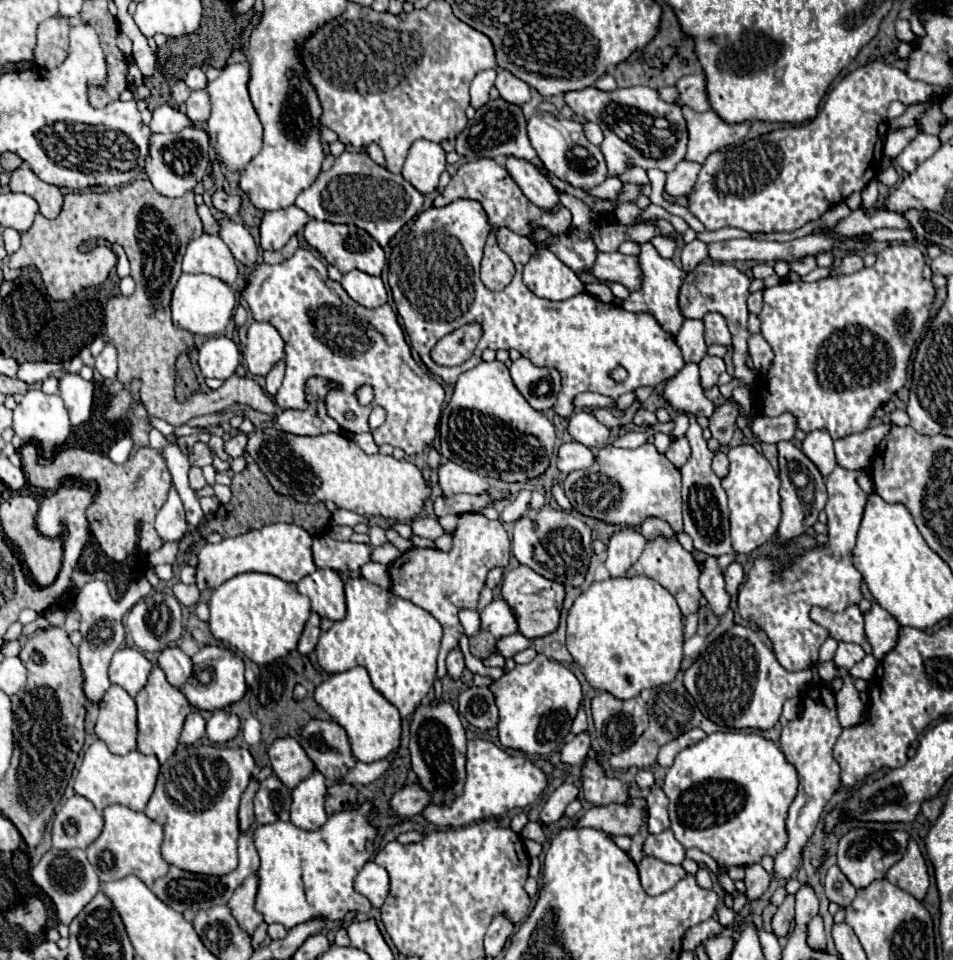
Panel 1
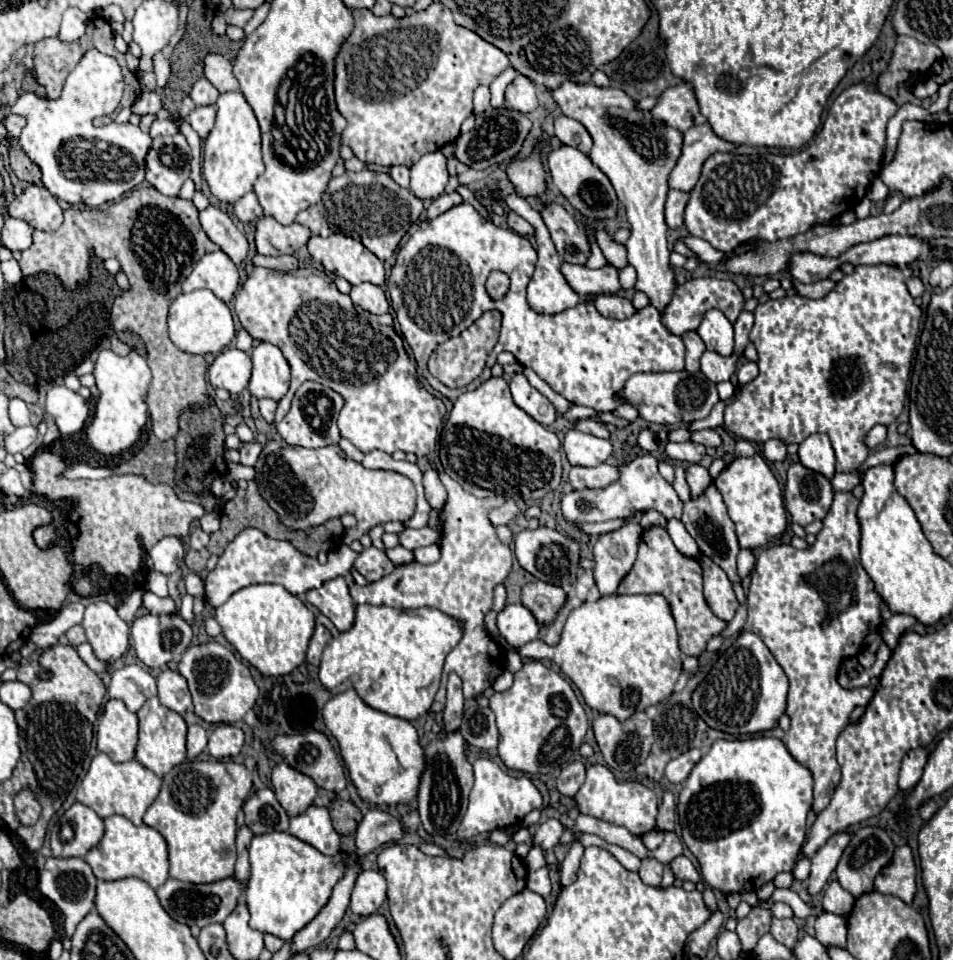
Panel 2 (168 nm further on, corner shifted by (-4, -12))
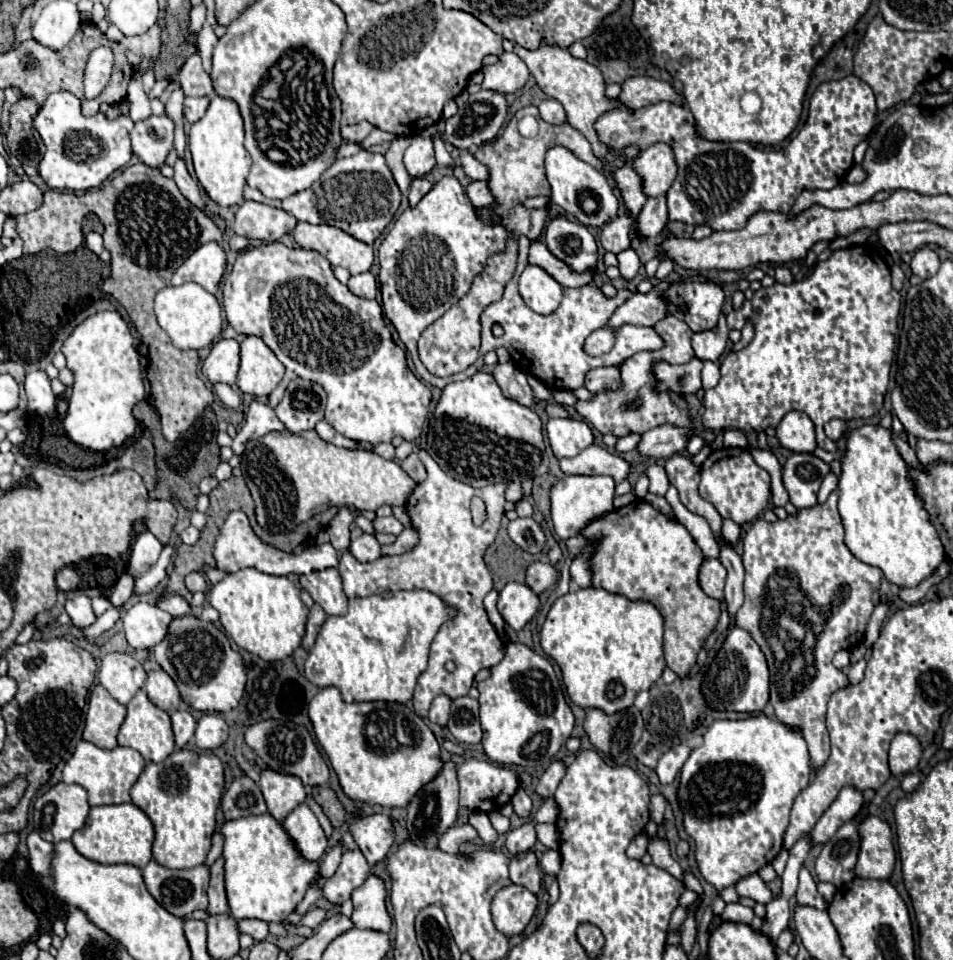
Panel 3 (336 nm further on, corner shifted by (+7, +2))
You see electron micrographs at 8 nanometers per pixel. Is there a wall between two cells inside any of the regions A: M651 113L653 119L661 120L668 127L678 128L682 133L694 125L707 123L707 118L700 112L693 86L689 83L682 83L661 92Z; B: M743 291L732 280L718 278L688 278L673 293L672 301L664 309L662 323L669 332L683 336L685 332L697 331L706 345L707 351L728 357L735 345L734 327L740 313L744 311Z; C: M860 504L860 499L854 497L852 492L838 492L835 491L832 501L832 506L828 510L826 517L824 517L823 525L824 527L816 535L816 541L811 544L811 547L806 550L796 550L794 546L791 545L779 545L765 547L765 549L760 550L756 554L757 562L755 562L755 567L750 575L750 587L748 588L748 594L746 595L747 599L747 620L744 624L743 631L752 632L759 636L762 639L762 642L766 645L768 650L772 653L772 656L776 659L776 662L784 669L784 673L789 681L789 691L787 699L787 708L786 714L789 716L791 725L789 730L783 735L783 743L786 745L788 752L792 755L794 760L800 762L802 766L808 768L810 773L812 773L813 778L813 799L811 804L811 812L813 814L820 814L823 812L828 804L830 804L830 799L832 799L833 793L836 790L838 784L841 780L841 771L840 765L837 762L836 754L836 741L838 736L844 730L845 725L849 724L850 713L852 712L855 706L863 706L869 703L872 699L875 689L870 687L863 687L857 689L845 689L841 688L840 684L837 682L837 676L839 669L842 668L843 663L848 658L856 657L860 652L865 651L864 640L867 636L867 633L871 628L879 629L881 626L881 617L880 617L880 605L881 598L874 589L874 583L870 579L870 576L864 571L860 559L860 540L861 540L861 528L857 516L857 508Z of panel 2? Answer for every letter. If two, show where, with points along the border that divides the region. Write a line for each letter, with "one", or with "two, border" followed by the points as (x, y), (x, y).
A: one
B: two, border (732, 325), (719, 309), (713, 308), (703, 315), (697, 330)
C: one

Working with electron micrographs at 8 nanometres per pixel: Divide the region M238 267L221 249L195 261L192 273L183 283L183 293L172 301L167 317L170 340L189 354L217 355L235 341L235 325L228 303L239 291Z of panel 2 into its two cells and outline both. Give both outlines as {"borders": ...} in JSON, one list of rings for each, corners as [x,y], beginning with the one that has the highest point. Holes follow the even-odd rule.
{"borders":[[[[221,249],[204,254],[195,261],[192,273],[183,283],[183,293],[208,289],[226,303],[231,302],[239,291],[238,267]]],[[[208,289],[180,293],[172,301],[167,317],[170,340],[189,354],[217,355],[235,341],[235,325],[228,303],[220,300]]]]}

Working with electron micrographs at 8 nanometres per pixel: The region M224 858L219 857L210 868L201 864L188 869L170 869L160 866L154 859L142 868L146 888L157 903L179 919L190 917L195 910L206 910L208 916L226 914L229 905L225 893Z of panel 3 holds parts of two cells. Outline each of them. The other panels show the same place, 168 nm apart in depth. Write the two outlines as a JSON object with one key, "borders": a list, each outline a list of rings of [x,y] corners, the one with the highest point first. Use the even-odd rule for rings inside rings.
{"borders":[[[[219,857],[210,866],[210,881],[207,889],[208,906],[206,908],[208,916],[226,914],[229,905],[225,893],[224,883],[224,858]]],[[[152,859],[145,868],[142,868],[142,877],[149,894],[155,898],[155,901],[179,919],[190,917],[195,910],[206,910],[209,904],[207,889],[210,881],[210,868],[204,864],[188,869],[170,869],[160,866]]]]}

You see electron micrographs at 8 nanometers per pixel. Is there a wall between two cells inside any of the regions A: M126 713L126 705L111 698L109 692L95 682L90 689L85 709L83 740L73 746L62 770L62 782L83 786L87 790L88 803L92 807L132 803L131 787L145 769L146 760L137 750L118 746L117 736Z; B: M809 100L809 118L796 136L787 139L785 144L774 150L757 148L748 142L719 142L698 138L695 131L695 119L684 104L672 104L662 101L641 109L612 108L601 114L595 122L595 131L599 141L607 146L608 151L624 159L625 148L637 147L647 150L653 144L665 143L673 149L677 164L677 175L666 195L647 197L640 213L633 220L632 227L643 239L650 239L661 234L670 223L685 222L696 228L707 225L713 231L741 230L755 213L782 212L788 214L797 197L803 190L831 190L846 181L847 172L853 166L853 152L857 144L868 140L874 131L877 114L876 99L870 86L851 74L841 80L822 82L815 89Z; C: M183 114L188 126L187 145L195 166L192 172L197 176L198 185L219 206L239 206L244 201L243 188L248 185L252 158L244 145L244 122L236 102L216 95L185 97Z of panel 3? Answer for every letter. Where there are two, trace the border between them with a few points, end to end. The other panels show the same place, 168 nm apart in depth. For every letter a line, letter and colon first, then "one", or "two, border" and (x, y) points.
A: two, border (83, 740), (90, 741), (105, 749), (115, 747), (117, 744)
B: two, border (666, 195), (665, 209), (667, 211), (667, 219), (670, 222)
C: two, border (210, 97), (204, 114), (188, 126)

